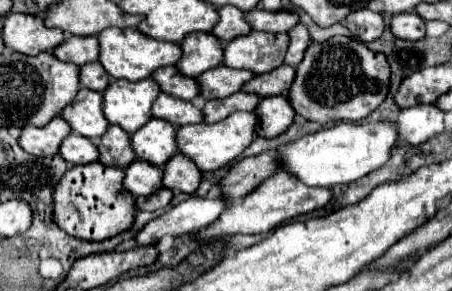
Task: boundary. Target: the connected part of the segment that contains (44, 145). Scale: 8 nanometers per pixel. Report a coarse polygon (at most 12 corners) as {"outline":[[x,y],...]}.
{"outline":[[55,116],[47,126],[25,126],[19,146],[33,156],[55,156],[69,124]]}

